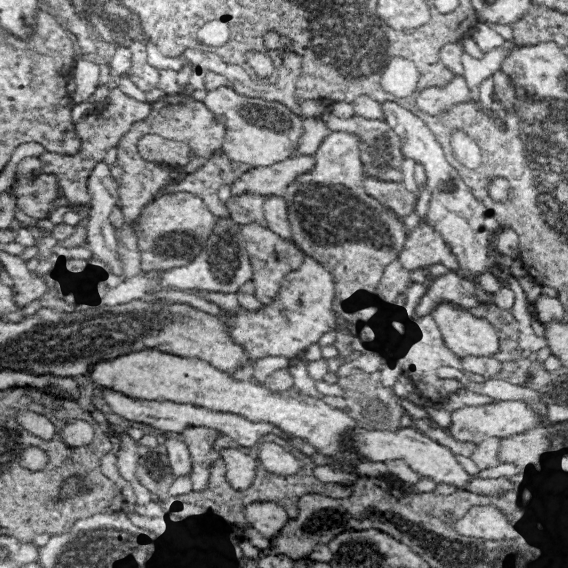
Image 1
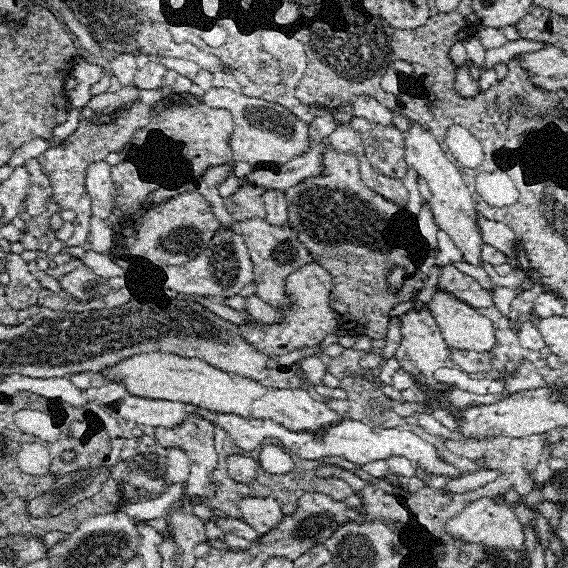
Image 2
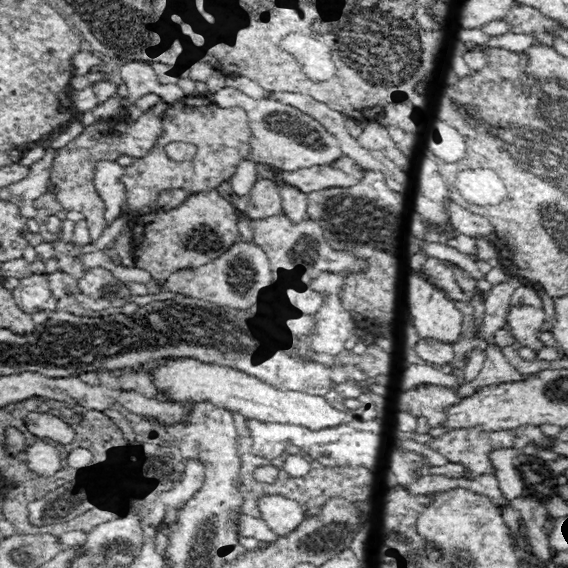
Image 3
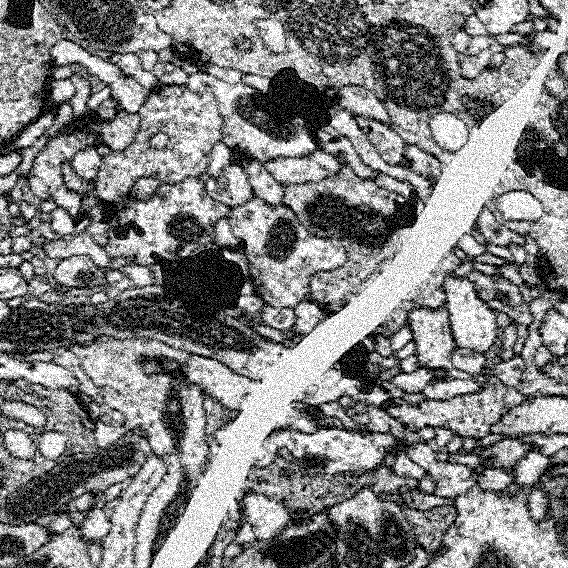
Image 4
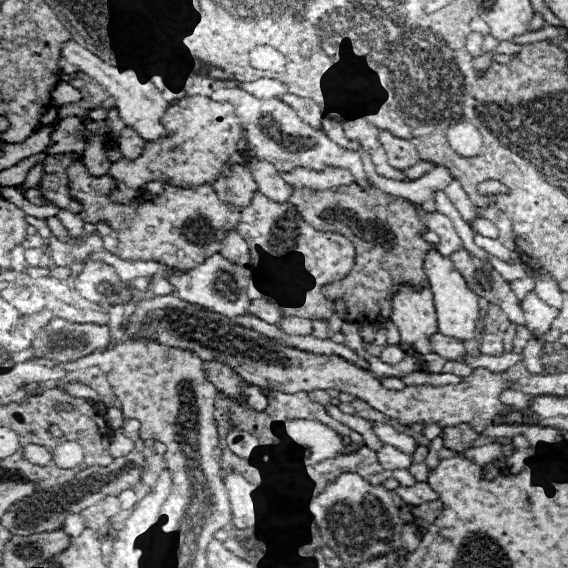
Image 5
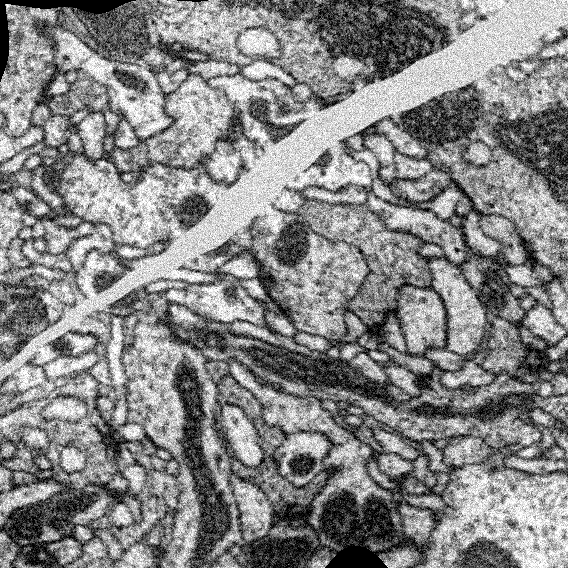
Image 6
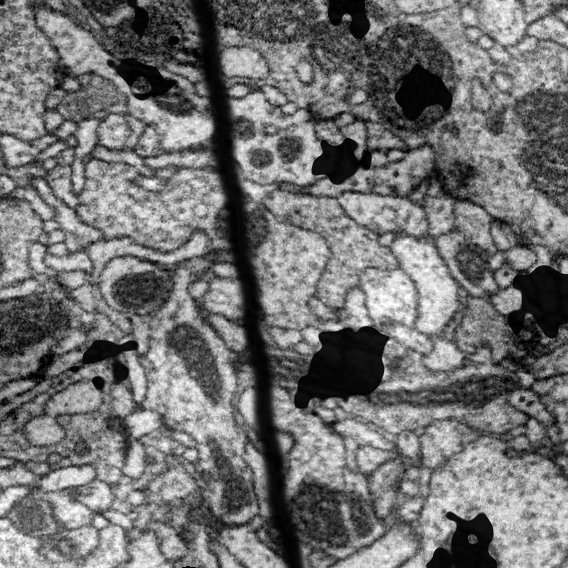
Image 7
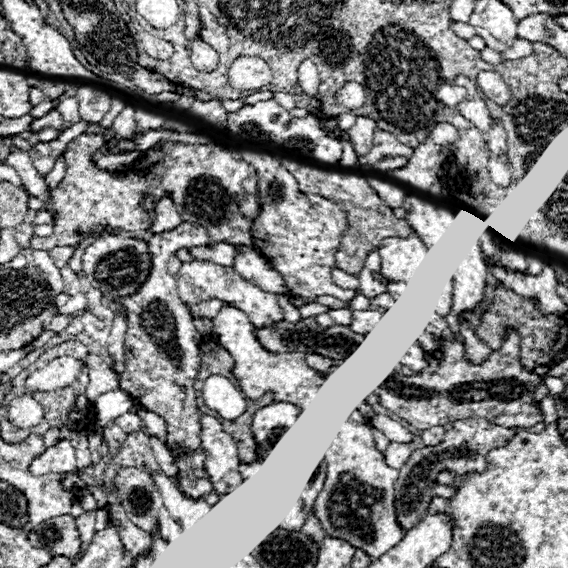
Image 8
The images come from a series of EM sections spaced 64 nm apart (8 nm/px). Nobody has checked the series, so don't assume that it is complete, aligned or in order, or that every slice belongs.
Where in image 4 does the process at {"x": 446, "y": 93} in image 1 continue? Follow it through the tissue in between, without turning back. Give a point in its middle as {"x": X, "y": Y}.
{"x": 472, "y": 67}

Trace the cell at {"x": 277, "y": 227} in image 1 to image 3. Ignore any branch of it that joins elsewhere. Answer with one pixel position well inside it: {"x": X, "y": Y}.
{"x": 294, "y": 203}

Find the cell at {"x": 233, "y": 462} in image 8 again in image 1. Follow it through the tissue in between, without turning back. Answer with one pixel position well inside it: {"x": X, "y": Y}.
{"x": 268, "y": 519}

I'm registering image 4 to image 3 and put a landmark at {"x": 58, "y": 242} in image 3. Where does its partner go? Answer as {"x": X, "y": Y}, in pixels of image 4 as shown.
{"x": 35, "y": 232}

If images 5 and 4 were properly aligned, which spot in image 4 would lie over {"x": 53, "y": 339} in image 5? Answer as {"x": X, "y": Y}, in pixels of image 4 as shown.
{"x": 31, "y": 324}

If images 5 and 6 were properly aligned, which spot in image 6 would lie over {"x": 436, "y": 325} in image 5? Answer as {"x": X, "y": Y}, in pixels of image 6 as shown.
{"x": 448, "y": 344}

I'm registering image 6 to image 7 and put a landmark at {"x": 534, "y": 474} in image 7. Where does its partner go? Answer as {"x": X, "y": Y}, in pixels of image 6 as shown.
{"x": 553, "y": 487}

